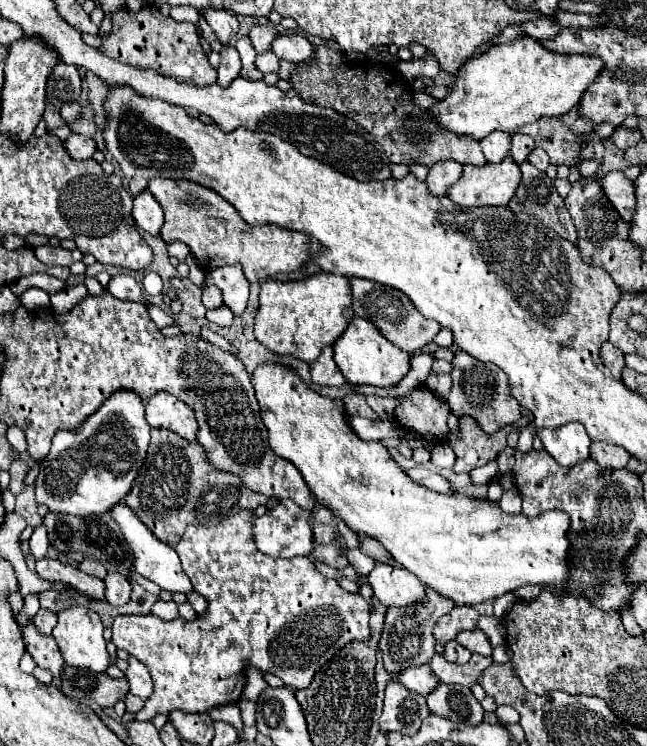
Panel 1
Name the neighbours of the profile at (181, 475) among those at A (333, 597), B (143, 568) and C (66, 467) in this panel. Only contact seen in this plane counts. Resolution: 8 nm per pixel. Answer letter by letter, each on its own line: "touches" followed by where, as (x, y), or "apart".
A: touches (211, 525)
B: touches (147, 527)
C: touches (141, 465)

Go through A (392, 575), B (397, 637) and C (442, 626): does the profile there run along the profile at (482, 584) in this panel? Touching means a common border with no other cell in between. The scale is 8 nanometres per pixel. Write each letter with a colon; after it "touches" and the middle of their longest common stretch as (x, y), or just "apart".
A: touches (412, 573)
B: touches (440, 594)
C: touches (463, 604)

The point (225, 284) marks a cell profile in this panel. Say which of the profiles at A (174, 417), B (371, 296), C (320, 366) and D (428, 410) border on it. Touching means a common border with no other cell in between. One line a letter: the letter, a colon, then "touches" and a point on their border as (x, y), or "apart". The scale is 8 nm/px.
A: apart
B: apart
C: apart
D: apart

